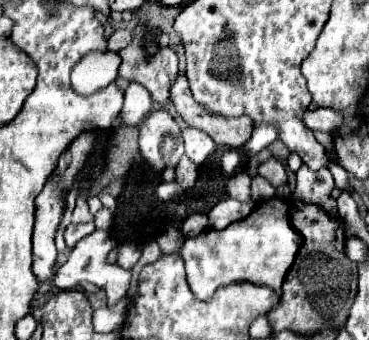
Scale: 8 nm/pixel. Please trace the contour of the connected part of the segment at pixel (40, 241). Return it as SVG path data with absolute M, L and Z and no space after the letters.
M46 182L36 198L36 224L34 224L34 264L32 270L40 282L54 278L56 246L54 234L62 216L62 200L54 182Z

